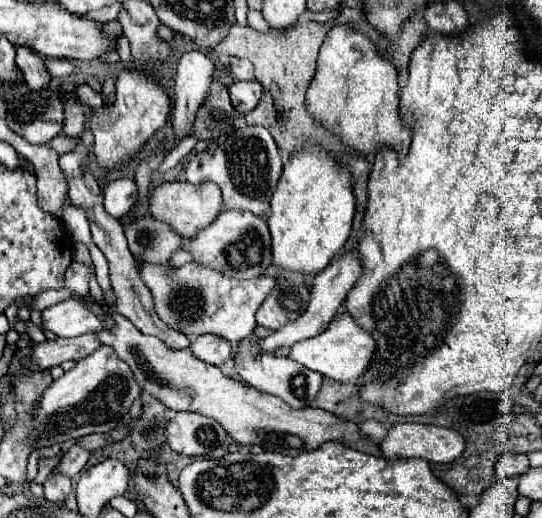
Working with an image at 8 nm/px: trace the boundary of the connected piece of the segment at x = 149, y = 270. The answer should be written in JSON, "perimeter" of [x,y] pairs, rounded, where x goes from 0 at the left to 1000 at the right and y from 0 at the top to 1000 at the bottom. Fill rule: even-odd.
{"perimeter":[[[351,506],[336,517],[325,517],[314,533],[306,533],[303,517],[284,517],[273,510],[258,517],[258,529],[280,560],[292,610],[310,633],[336,641],[347,653],[362,653],[369,645],[387,641],[413,649],[428,664],[439,664],[450,649],[461,649],[469,641],[469,606],[509,552],[509,537],[502,533],[483,529],[472,541],[435,541],[365,506]]]}

